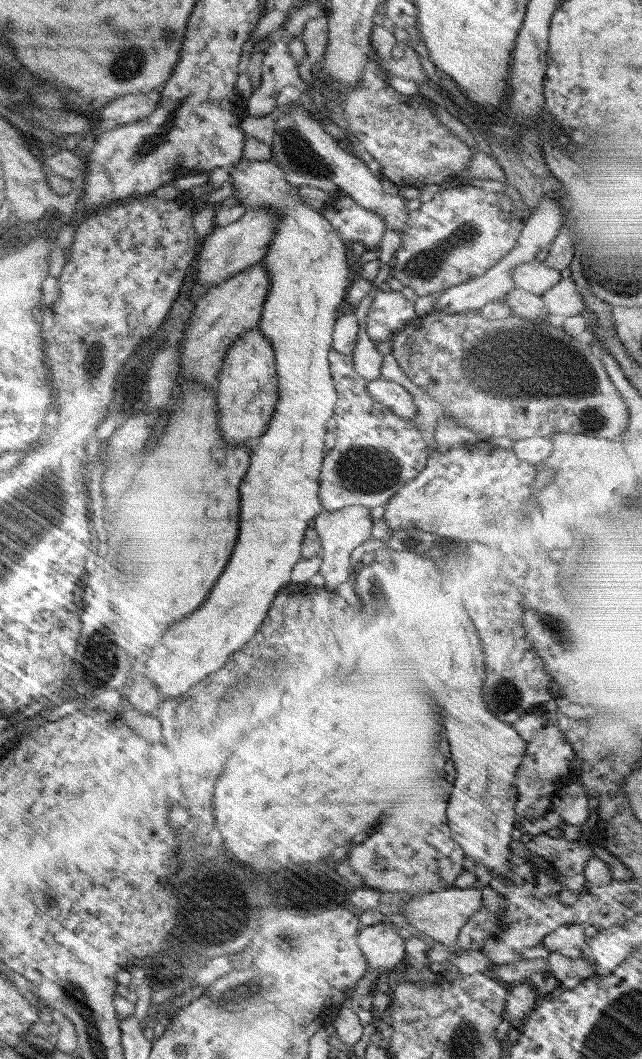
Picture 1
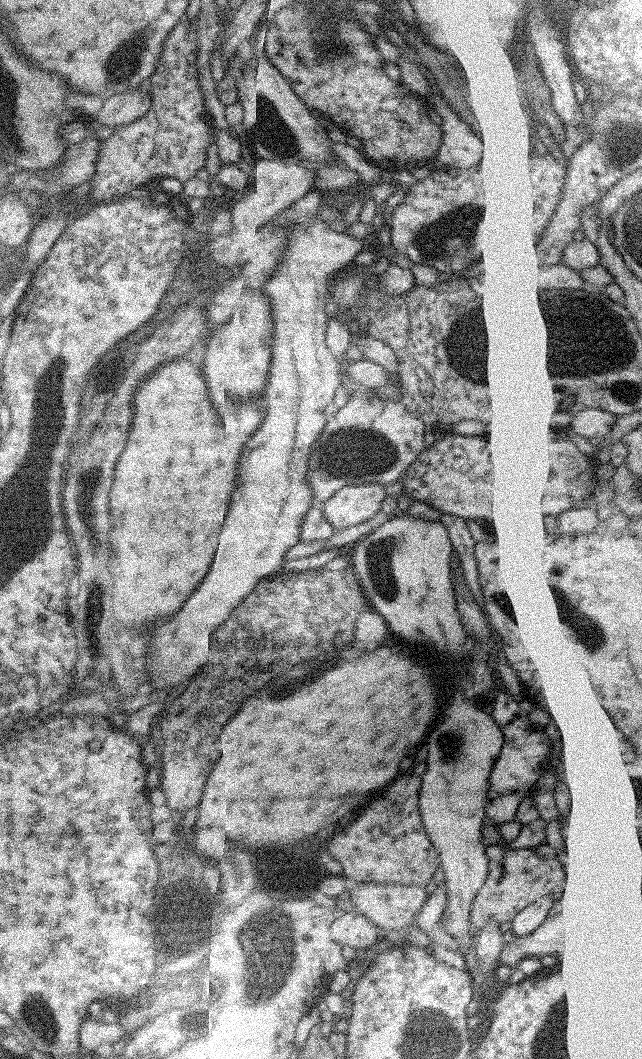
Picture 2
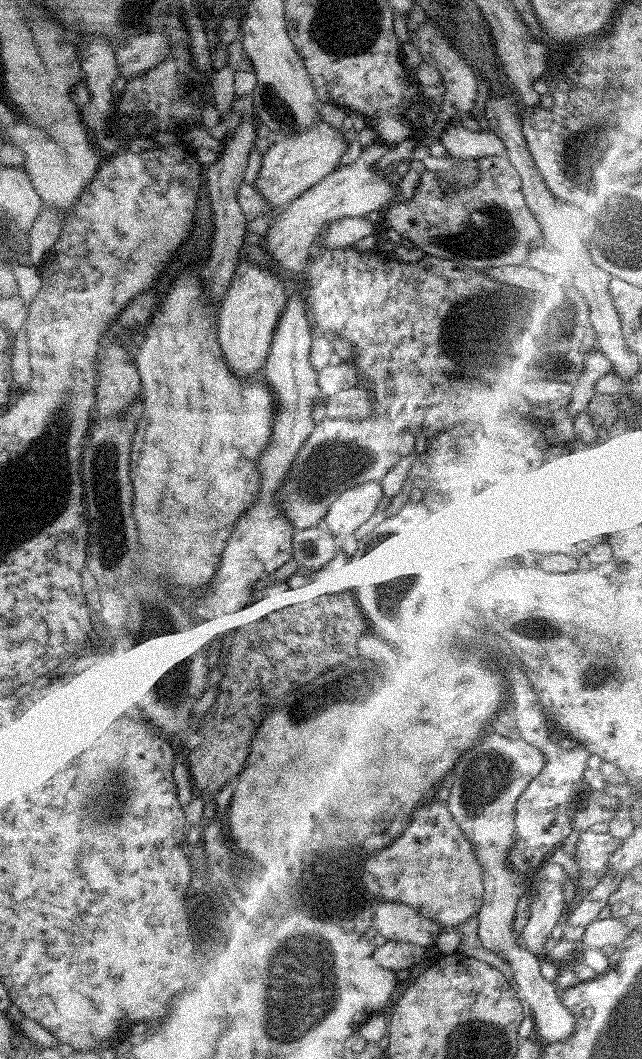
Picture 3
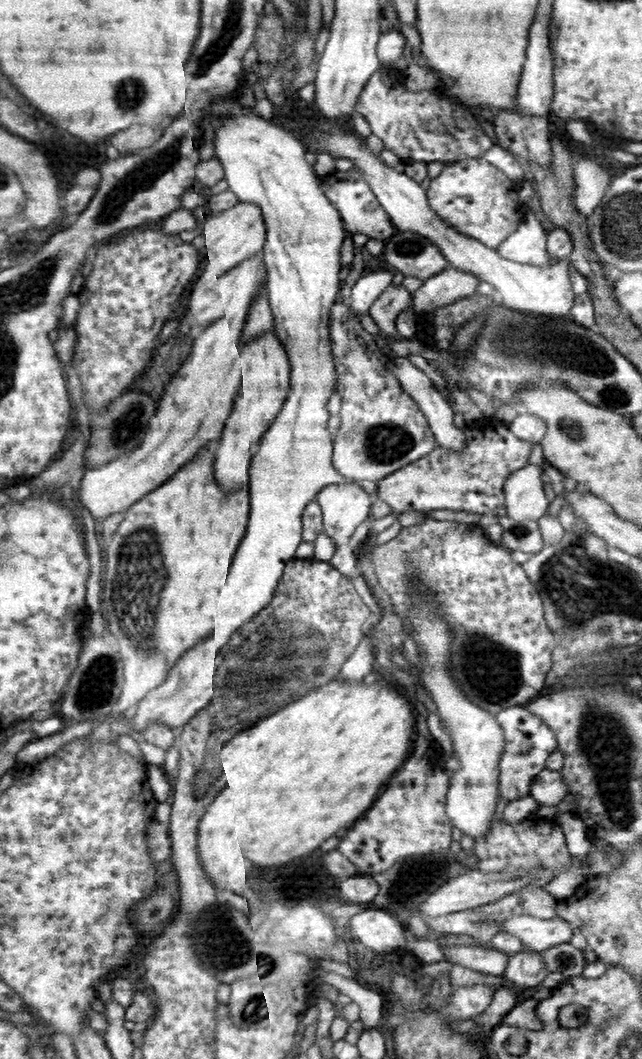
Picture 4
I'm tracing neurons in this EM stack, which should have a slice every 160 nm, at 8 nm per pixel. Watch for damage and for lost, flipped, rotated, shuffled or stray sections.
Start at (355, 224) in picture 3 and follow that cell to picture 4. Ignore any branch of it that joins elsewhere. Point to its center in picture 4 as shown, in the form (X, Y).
(264, 166)

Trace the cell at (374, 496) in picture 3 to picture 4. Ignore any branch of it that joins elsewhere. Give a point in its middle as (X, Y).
(344, 507)

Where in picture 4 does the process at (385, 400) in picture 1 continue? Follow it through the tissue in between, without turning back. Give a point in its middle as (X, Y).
(427, 394)

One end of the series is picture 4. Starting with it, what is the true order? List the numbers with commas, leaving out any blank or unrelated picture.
4, 1, 2, 3

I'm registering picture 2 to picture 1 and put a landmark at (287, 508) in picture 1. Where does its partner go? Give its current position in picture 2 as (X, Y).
(289, 490)

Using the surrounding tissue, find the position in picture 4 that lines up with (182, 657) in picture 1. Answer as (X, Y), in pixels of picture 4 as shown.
(190, 672)

